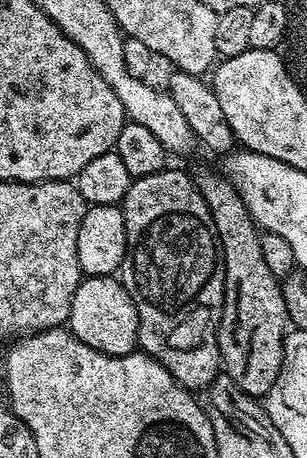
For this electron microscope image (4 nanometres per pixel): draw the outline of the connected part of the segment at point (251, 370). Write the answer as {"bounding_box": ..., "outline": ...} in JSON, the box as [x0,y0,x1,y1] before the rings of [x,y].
{"bounding_box":[193,171,289,397],"outline":[[[211,171],[193,175],[195,187],[211,214],[223,255],[223,308],[217,329],[219,358],[222,370],[240,391],[265,397],[273,389],[277,373],[281,373],[283,342],[289,330],[283,284],[280,276],[269,270],[265,253],[261,253],[261,231],[255,219],[230,180],[220,175]]]}

